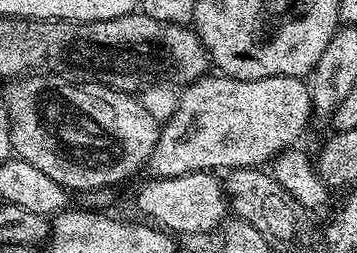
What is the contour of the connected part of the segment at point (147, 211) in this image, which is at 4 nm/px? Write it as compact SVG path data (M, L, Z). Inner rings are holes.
M191 172L174 178L161 176L149 179L149 184L136 196L140 212L144 215L141 217L172 234L219 229L225 223L226 197L223 183L214 177L212 172Z

